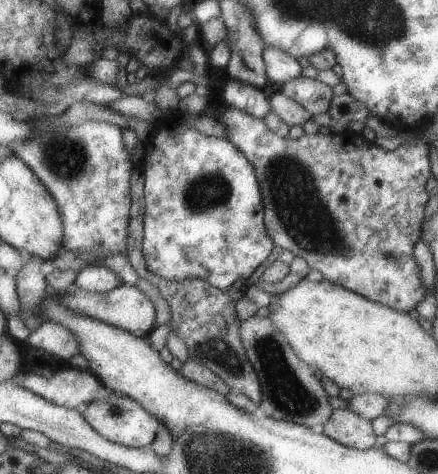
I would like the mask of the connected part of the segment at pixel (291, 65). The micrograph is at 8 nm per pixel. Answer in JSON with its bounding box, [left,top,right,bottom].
[263,46,302,84]

